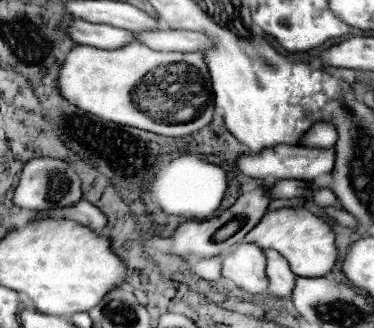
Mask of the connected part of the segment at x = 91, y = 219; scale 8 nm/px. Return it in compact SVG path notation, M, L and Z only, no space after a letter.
M84 199L80 201L80 205L68 209L68 213L52 213L52 215L64 215L64 217L70 217L70 219L78 221L80 225L86 225L86 227L98 231L98 233L102 233L102 229L108 225L106 215L104 215L100 209L96 209L92 203L84 201Z

